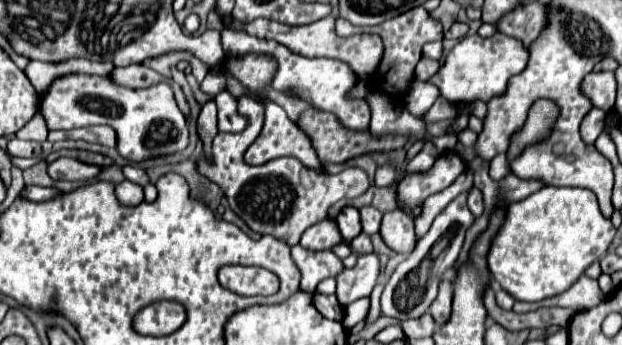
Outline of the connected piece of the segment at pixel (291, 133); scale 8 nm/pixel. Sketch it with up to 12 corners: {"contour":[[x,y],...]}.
{"contour":[[265,99],[265,125],[247,149],[249,165],[297,157],[323,171],[309,135]]}

